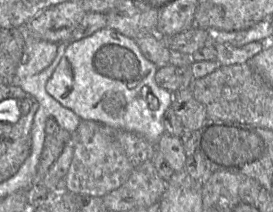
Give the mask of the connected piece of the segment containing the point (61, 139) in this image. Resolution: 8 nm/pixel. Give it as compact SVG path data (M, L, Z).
M54 118L47 120L43 150L36 173L36 183L42 183L48 170L59 157L65 145L71 140L72 134L60 127Z

